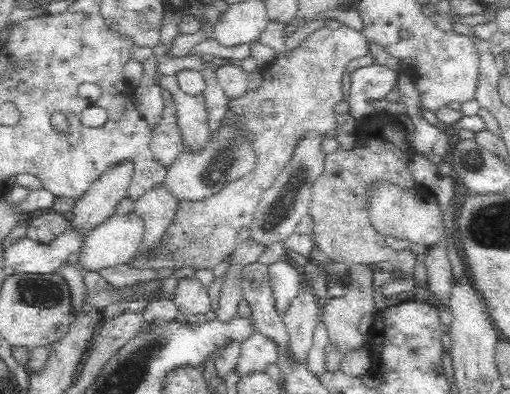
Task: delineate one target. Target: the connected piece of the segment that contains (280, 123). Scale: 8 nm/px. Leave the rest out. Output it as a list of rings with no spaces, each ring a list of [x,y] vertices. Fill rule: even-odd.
[[[342,25],[337,29],[320,27],[302,41],[299,47],[292,51],[286,50],[284,54],[276,56],[272,63],[263,68],[263,82],[256,89],[248,89],[242,96],[229,99],[227,111],[220,119],[219,126],[233,128],[247,140],[247,144],[255,156],[255,165],[252,170],[238,180],[229,182],[224,188],[221,188],[216,194],[205,198],[204,200],[194,201],[182,200],[178,203],[177,212],[173,218],[172,224],[168,226],[164,241],[160,251],[155,253],[152,261],[134,261],[134,258],[128,262],[128,266],[135,269],[153,269],[164,268],[192,268],[196,271],[204,269],[214,269],[222,260],[232,255],[237,248],[237,236],[244,226],[249,226],[252,222],[262,193],[268,190],[268,187],[276,180],[278,173],[289,161],[295,142],[310,129],[326,133],[334,130],[338,126],[336,120],[336,106],[342,99],[344,92],[342,86],[342,76],[346,72],[346,66],[354,62],[357,58],[362,58],[369,54],[369,41],[364,33]]]

